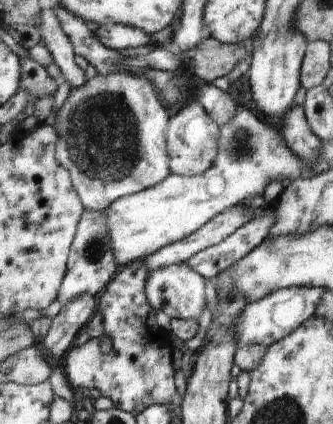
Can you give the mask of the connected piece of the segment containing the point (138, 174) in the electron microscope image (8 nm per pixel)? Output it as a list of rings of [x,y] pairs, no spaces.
[[[135,70],[97,74],[84,86],[71,88],[63,107],[55,112],[53,126],[60,138],[56,148],[57,161],[70,171],[85,210],[108,209],[119,198],[156,186],[172,173],[166,146],[166,131],[171,117],[171,111],[160,104],[148,76],[137,74]]]

